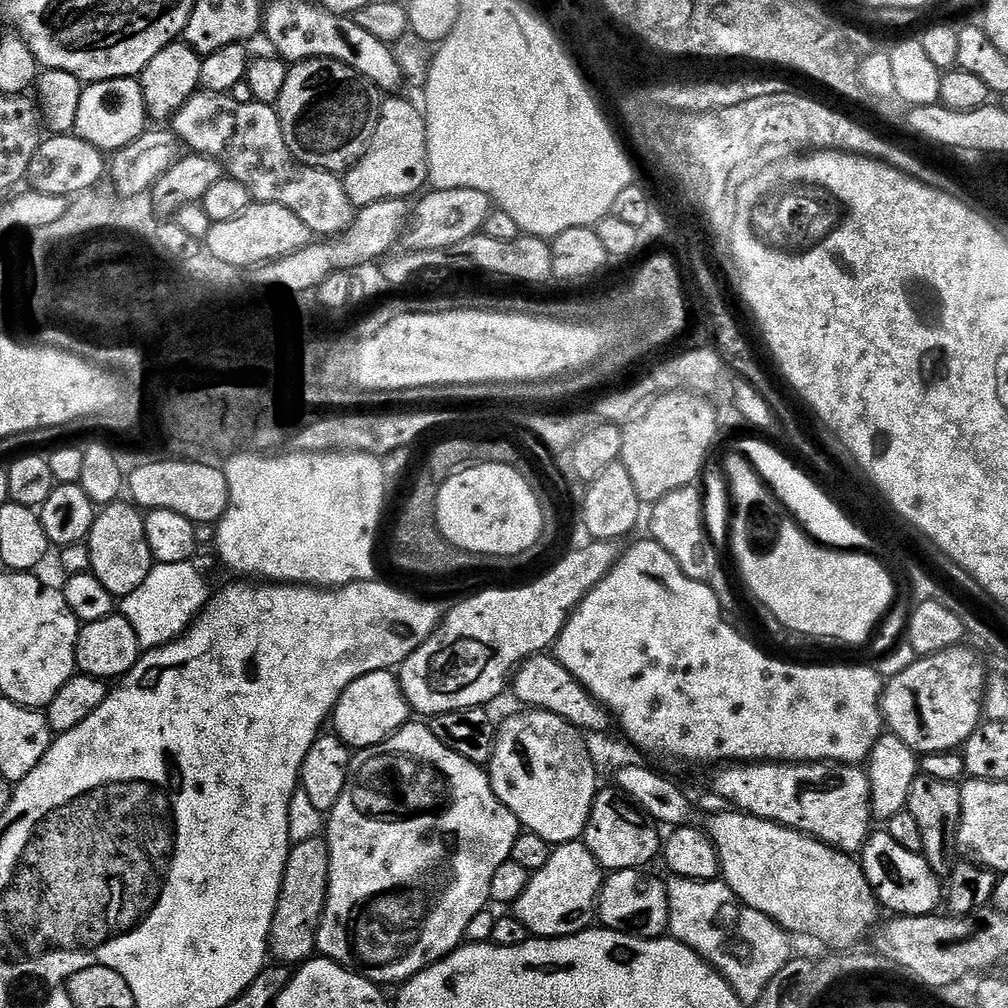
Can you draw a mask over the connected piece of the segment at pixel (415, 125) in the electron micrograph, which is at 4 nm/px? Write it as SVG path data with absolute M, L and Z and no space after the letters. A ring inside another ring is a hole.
M400 96L385 99L372 147L357 164L347 169L344 183L356 206L412 198L420 187L425 187L428 184L428 121L425 113Z

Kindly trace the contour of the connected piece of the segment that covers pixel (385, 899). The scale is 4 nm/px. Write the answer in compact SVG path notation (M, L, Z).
M409 722L383 744L376 745L367 753L368 761L361 766L360 777L357 780L355 777L351 785L350 798L341 800L330 812L332 883L328 888L328 909L325 910L324 920L320 923L320 938L316 946L321 957L331 958L348 966L359 966L361 969L369 968L364 970L367 970L371 979L377 982L385 982L384 980L407 982L428 965L443 960L445 956L449 956L451 952L461 947L462 941L467 937L470 922L474 922L474 914L483 912L489 907L494 874L498 866L512 859L512 851L522 831L520 817L507 804L503 804L496 795L491 775L485 769L483 772L480 769L483 767L477 761L471 760L469 756L453 747L447 739L433 732L424 724Z

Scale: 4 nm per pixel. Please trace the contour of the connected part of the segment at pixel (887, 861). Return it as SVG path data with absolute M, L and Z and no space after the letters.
M876 830L871 833L870 839L862 849L862 867L868 881L876 889L877 897L885 909L893 908L893 913L905 916L930 916L937 911L940 904L940 880L937 869L928 863L921 853L906 850L886 830Z

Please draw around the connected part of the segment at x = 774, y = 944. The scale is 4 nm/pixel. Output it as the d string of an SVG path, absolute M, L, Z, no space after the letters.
M723 879L673 881L669 885L671 935L689 944L723 973L741 1000L755 1003L771 980L793 959L789 933L766 914L748 907Z

